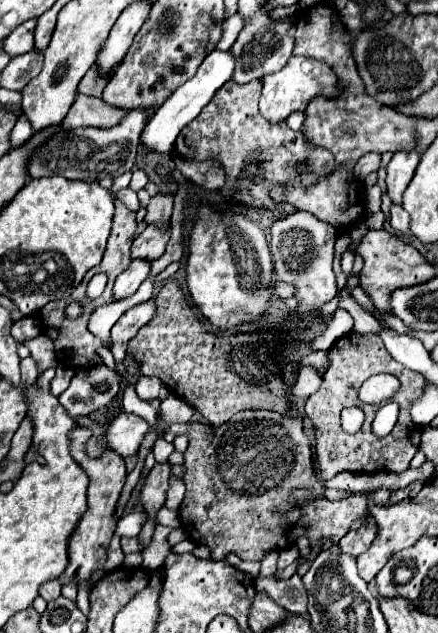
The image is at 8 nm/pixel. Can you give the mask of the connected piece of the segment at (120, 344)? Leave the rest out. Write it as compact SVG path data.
M155 298L129 308L117 320L117 324L111 328L111 338L113 338L111 352L113 352L113 356L115 356L117 362L125 360L125 346L127 346L127 342L137 334L137 330L145 322L149 322L153 318L153 312L155 312Z

